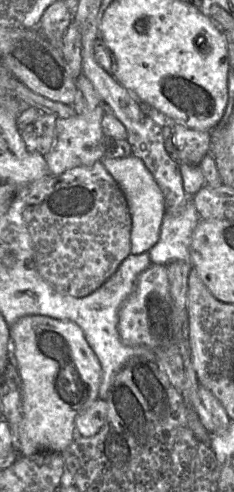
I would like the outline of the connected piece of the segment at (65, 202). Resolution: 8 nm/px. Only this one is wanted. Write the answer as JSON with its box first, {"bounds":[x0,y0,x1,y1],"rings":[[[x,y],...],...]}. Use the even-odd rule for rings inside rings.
{"bounds":[23,160,131,298],"rings":[[[101,160],[31,183],[23,218],[33,243],[36,269],[61,294],[75,298],[92,294],[131,253],[128,203]]]}

